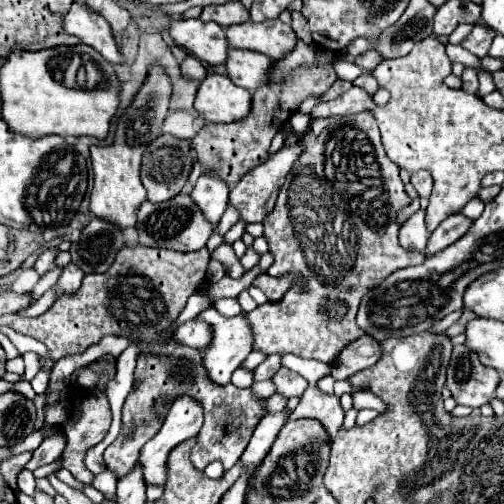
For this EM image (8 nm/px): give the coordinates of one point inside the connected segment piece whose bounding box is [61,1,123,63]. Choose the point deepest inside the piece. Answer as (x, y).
(90, 27)

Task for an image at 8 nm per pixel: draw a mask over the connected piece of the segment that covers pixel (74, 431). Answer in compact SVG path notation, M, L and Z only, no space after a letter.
M97 391L91 395L83 395L83 399L75 399L75 403L71 403L71 415L69 419L63 423L63 431L67 435L67 447L63 451L63 465L67 465L67 469L75 475L75 479L91 483L93 481L93 473L85 467L84 457L87 449L93 447L103 440L112 421L109 399L105 393Z

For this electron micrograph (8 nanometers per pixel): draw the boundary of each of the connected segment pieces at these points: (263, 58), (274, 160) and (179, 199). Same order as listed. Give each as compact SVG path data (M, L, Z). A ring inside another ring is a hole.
M229 49L225 59L227 77L249 91L255 91L267 81L267 75L271 71L271 59L263 53L247 51L247 49Z
M295 143L291 147L283 147L275 155L271 155L265 163L261 163L255 169L251 169L249 173L245 173L239 179L239 183L231 189L229 207L233 207L233 209L239 211L241 221L245 221L245 223L261 223L273 211L275 199L279 195L279 189L285 183L285 175L289 173L289 169L295 163L295 159L299 157L299 151L301 151L301 145L299 143Z
M175 195L173 199L165 201L165 203L141 203L141 207L137 209L137 225L135 225L137 233L139 233L139 245L143 247L163 247L163 249L173 249L173 251L181 251L181 253L189 253L189 251L197 251L203 249L207 239L213 233L211 223L207 223L207 219L203 219L203 213L195 207L195 203L191 203L189 195Z

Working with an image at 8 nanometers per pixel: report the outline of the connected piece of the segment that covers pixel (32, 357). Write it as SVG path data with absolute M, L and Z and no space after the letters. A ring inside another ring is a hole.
M27 352L22 355L25 363L25 372L23 378L27 381L31 381L37 371L39 371L39 357L34 352Z

